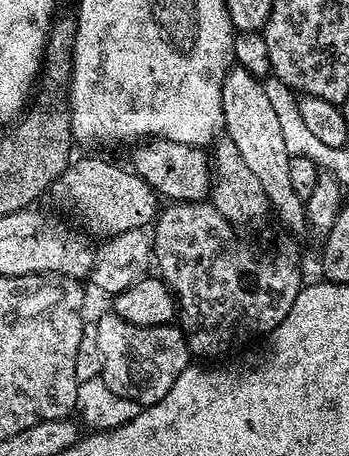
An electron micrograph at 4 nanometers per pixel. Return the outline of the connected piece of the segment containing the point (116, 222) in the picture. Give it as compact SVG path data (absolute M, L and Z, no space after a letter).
M102 158L75 159L48 192L64 205L74 208L85 226L83 229L99 238L145 229L156 220L160 210L158 195L142 177Z

